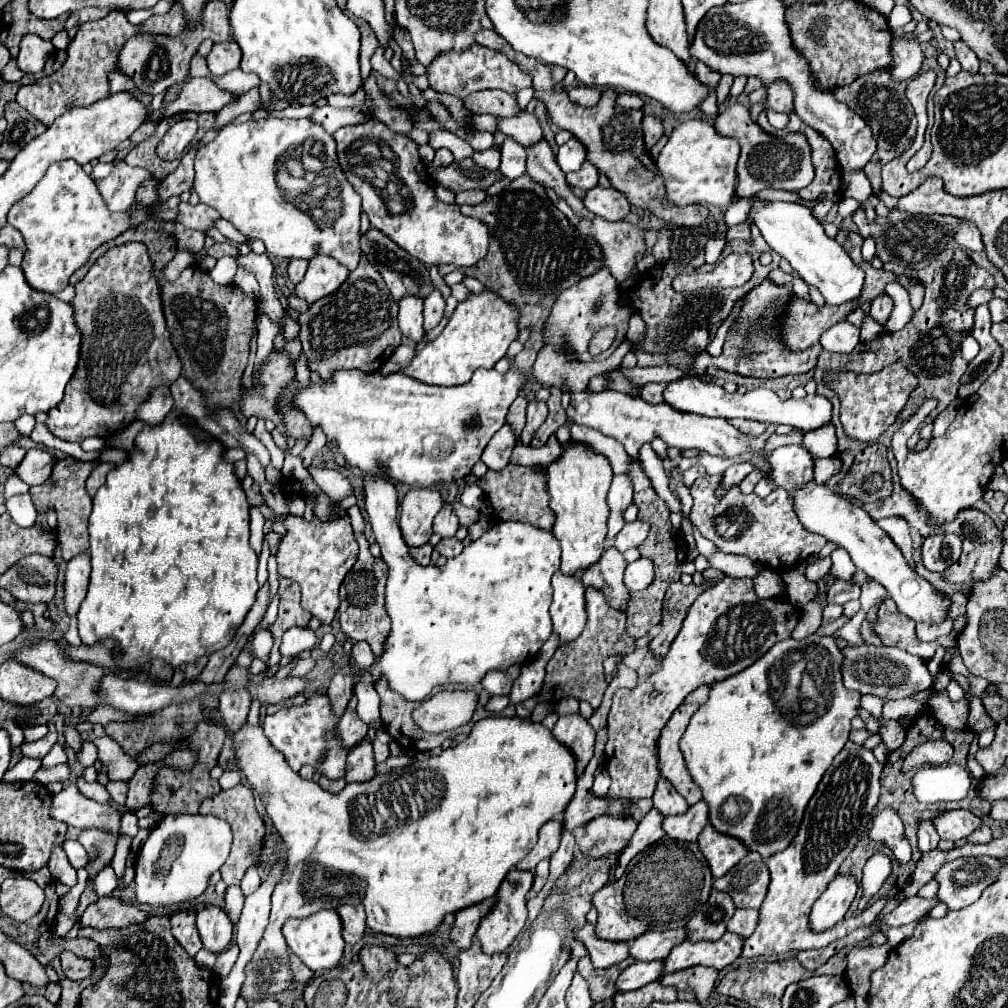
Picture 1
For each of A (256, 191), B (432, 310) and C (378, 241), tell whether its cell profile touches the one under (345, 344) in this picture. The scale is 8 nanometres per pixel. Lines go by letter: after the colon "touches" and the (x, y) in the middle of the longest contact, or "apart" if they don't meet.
A: touches (356, 266)
B: apart
C: touches (381, 276)

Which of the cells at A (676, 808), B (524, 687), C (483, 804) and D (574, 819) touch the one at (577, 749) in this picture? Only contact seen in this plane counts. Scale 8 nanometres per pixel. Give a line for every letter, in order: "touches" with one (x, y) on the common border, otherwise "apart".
A: apart
B: apart
C: touches (568, 749)
D: touches (592, 756)

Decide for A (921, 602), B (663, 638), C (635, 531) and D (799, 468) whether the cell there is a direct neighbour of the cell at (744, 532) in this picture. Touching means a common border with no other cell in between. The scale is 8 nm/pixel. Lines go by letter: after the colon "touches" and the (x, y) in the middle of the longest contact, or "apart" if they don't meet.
A: touches (800, 520)
B: apart
C: apart
D: touches (782, 488)

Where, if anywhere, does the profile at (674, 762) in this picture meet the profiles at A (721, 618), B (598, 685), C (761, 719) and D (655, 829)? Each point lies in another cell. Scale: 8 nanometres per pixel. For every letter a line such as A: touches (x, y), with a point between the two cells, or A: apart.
A: touches (659, 736)
B: apart
C: touches (683, 755)
D: apart

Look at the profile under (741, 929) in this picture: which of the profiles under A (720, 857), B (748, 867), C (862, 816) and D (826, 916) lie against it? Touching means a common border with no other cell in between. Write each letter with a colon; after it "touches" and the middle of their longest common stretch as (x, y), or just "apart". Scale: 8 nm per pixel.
A: apart
B: touches (747, 908)
C: touches (755, 925)
D: apart

